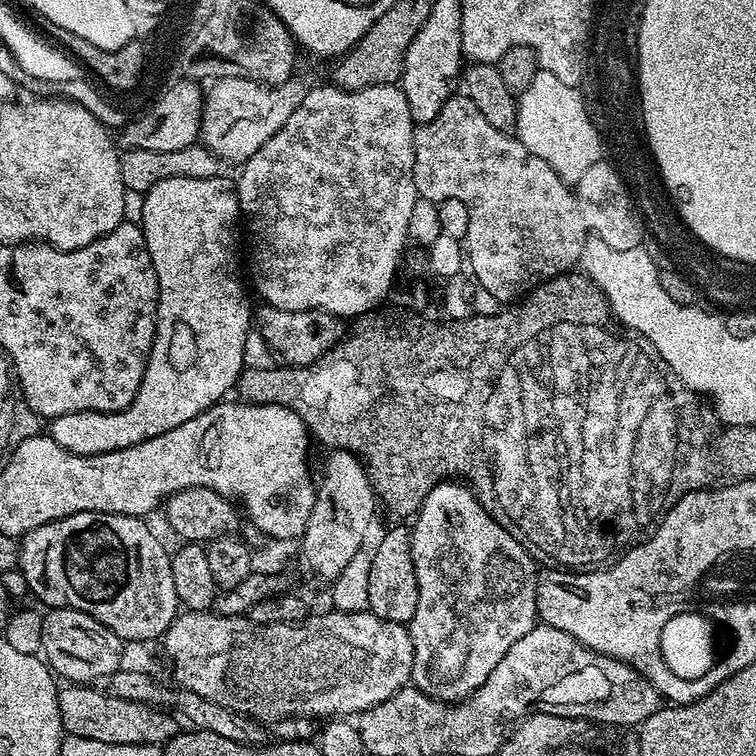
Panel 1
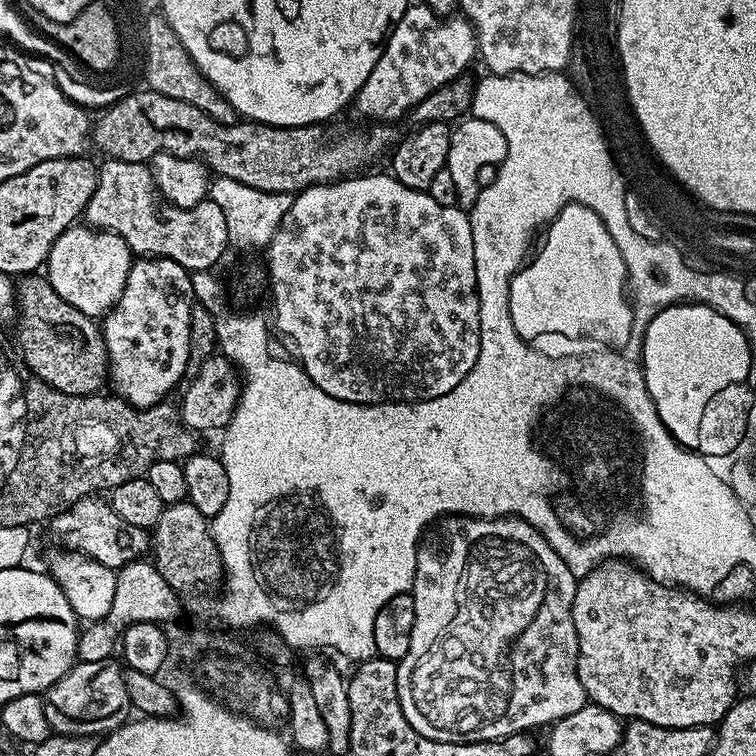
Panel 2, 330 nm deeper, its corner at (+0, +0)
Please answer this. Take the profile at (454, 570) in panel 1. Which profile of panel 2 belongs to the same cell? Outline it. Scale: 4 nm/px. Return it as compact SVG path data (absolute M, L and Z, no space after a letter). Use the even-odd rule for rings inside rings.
M445 516L445 517L443 517L443 519L441 519L441 520L440 520L440 521L439 521L439 523L437 523L437 524L436 524L436 525L435 525L435 527L433 527L433 528L432 528L432 529L431 529L431 531L429 531L429 532L428 532L428 533L427 533L427 535L425 535L425 536L424 536L424 537L423 537L423 539L421 539L421 541L420 541L420 549L419 549L419 550L418 550L418 554L417 554L417 555L416 555L416 573L415 573L415 574L414 574L414 582L413 582L413 583L412 583L412 590L411 590L411 593L410 593L410 595L411 595L411 596L412 596L412 597L413 597L413 598L414 598L414 624L413 624L413 626L412 626L412 633L411 633L411 634L410 634L410 650L406 650L406 654L405 654L405 655L404 655L404 657L402 657L402 659L401 659L401 660L400 660L400 661L399 661L399 662L398 662L398 663L397 663L397 665L396 665L396 701L398 701L398 703L399 703L399 704L400 704L400 709L401 709L401 710L402 710L402 714L406 714L406 722L410 722L410 726L414 726L414 730L418 730L418 734L422 734L422 735L423 735L423 736L425 736L425 737L426 737L426 738L430 738L430 739L431 739L431 740L437 740L437 741L438 741L438 742L462 742L462 743L463 743L463 744L465 744L465 743L466 743L466 742L476 742L476 730L478 730L478 728L480 728L480 726L484 726L484 724L488 724L488 722L490 722L490 724L494 724L494 734L500 734L500 738L502 738L502 734L506 734L506 735L507 735L507 736L514 736L514 735L517 735L517 734L522 734L522 733L525 733L525 732L526 732L526 731L527 731L527 730L532 730L532 729L528 729L528 728L536 728L536 727L538 727L538 726L539 726L539 724L544 724L544 725L543 725L543 726L551 726L551 725L553 725L553 724L555 724L555 723L556 723L556 721L558 721L558 720L561 720L561 719L562 719L562 718L566 718L566 714L575 714L575 713L576 713L576 711L578 711L578 710L582 710L582 706L583 706L583 705L584 705L584 704L586 704L586 703L589 703L589 698L588 698L588 695L587 695L587 694L586 694L586 690L585 690L585 689L584 689L584 687L583 687L583 686L582 686L582 682L581 682L581 681L580 681L580 679L579 679L579 678L578 678L578 670L577 670L577 669L576 669L576 659L577 659L577 658L578 658L578 634L577 634L577 633L576 633L576 631L575 631L575 630L574 630L574 618L573 618L573 617L572 617L572 607L573 607L573 606L574 606L574 594L575 594L575 593L576 593L576 585L577 585L577 583L578 583L578 577L577 577L577 576L575 576L575 575L574 575L574 574L570 574L570 566L566 566L566 562L562 562L562 558L558 558L558 554L554 554L554 550L553 550L553 549L552 549L552 548L551 548L551 546L549 546L549 545L548 545L548 543L547 543L547 542L546 542L546 538L542 538L542 534L541 534L541 533L540 533L540 532L539 532L539 531L538 531L538 530L534 530L534 526L530 526L530 525L529 525L529 524L528 524L528 523L526 523L526 521L525 521L525 520L517 520L517 519L516 519L516 517L514 517L514 516L498 516L498 517L496 517L496 519L494 519L494 520L480 520L480 519L479 519L479 518L478 518L478 517L477 517L477 516ZM506 680L512 680L512 682L514 682L514 684L512 684L512 686L514 686L514 688L512 688L512 694L510 694L510 698L508 698L508 708L506 708Z

